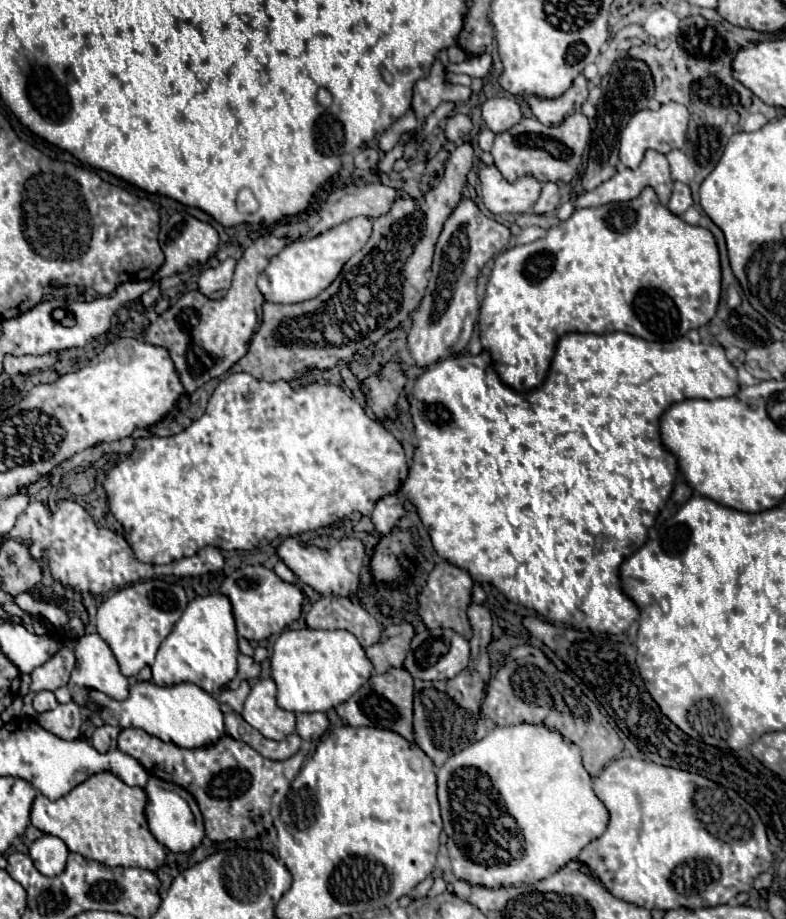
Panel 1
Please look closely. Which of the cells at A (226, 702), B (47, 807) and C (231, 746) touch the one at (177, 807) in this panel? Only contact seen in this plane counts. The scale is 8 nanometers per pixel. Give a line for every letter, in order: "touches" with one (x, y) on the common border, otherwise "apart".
A: apart
B: touches (147, 822)
C: touches (156, 776)

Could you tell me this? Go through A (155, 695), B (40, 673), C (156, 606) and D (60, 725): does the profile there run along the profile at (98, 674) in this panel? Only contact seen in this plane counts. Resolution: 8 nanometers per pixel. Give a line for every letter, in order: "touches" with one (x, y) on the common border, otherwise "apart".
A: touches (106, 694)
B: touches (74, 663)
C: touches (113, 655)
D: touches (78, 704)

